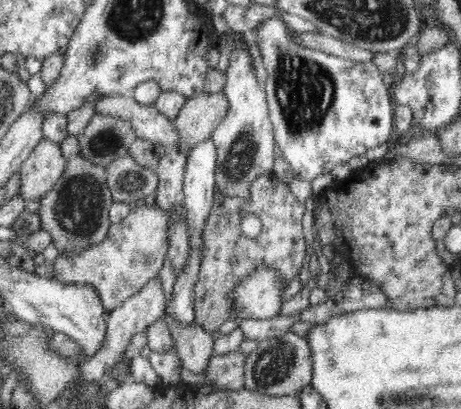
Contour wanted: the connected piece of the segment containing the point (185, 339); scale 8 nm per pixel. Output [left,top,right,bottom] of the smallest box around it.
[164,314,214,373]

